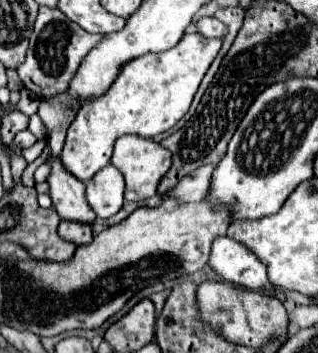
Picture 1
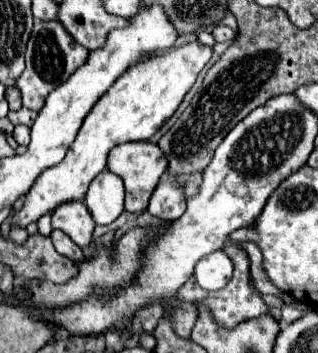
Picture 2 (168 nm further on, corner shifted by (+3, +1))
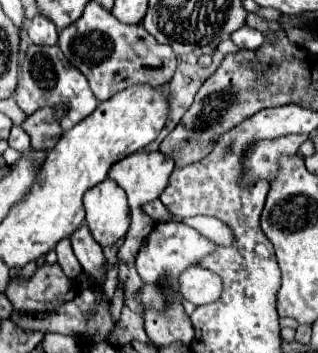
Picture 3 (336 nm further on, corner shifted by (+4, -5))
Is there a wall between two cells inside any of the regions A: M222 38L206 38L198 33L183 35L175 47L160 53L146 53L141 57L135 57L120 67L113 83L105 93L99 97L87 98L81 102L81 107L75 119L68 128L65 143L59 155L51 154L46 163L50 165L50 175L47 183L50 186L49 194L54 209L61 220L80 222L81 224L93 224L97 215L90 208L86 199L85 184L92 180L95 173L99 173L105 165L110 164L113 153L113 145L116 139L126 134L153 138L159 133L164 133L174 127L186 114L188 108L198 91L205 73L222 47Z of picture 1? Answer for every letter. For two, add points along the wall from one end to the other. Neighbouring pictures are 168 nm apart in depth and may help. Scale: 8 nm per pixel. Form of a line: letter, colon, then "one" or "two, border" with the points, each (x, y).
A: two, border (60, 156), (63, 165), (84, 184)

